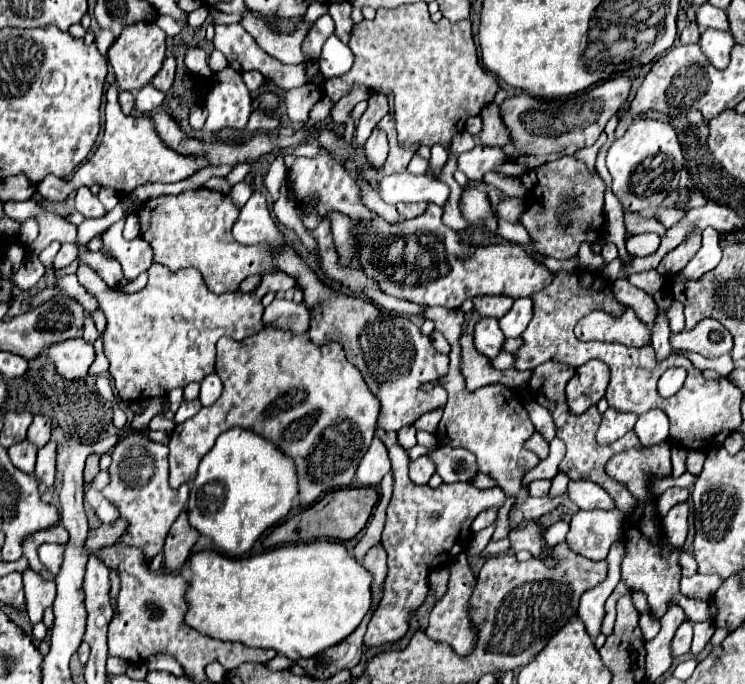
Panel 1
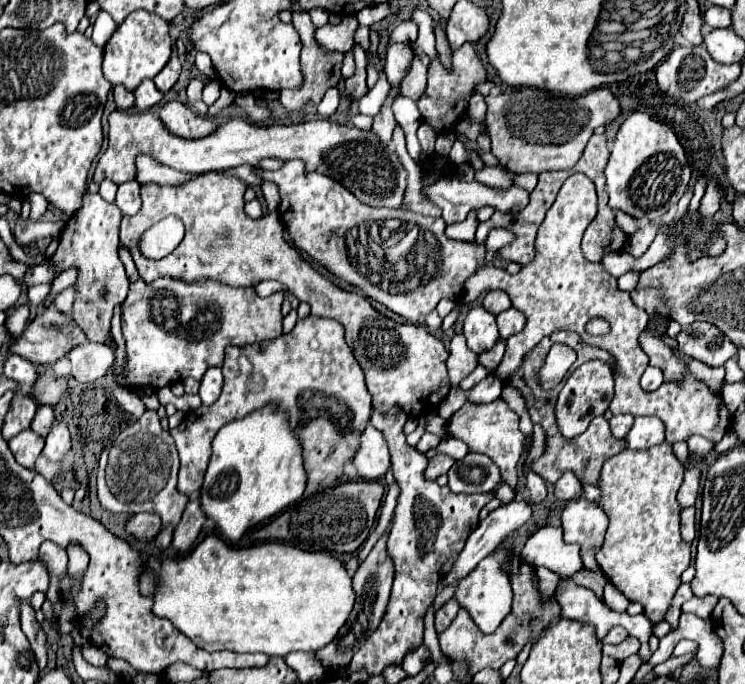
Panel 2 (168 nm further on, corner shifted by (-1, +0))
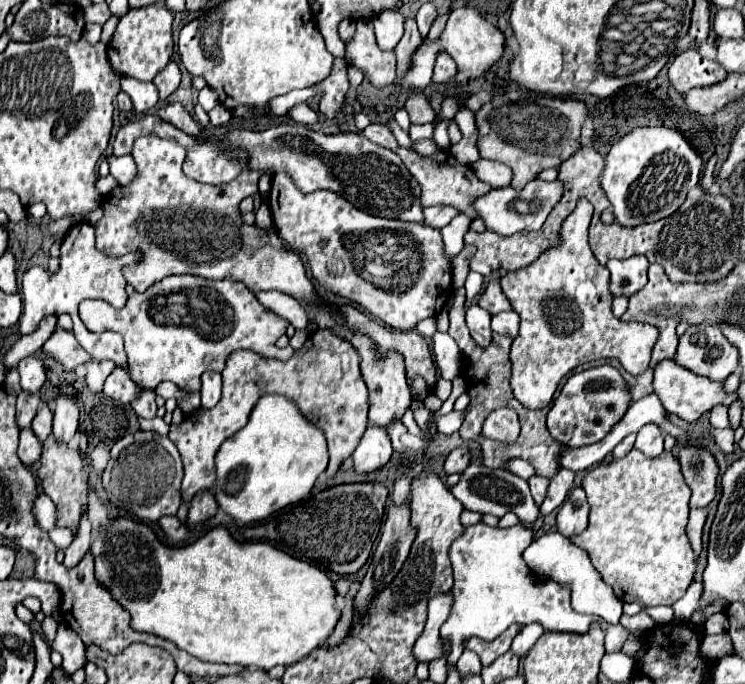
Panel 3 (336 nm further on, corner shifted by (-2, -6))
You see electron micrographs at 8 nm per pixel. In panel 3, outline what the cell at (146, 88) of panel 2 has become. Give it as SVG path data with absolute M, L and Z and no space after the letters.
M121 78L121 90L129 94L129 98L133 100L133 106L137 112L145 112L151 110L159 96L157 96L157 88L153 82L139 82L135 78Z

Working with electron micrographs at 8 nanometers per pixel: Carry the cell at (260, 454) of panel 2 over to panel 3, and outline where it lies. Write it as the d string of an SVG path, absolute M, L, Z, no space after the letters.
M267 394L267 396L261 396L261 400L257 400L247 426L221 444L215 458L217 480L215 480L213 492L221 510L229 514L237 526L259 524L265 518L269 518L273 512L307 498L315 480L327 468L327 462L329 462L329 456L327 456L327 442L325 442L323 430L315 426L309 418L305 418L299 412L299 408L285 396Z

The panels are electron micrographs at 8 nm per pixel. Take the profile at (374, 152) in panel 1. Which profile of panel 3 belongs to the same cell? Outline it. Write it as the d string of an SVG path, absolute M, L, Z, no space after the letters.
M407 18L405 20L405 34L399 40L399 44L395 46L395 54L397 54L397 68L399 74L405 74L411 66L411 56L413 52L419 48L419 44L423 42L419 30L417 30L417 22L415 18Z

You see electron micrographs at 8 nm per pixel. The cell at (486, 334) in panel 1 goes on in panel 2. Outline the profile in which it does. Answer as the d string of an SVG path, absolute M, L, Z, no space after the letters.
M482 306L472 308L464 320L464 336L470 350L474 350L476 354L490 350L500 338L496 316Z

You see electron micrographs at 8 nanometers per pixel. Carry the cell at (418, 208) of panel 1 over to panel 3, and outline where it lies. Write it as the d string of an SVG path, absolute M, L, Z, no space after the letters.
M431 206L431 208L423 208L423 214L425 214L427 226L443 228L459 214L459 210L453 206Z

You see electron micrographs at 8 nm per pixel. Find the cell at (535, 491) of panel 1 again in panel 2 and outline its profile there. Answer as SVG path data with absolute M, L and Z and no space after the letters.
M532 470L528 472L528 482L526 482L526 488L530 492L530 502L538 504L546 498L546 482L544 478L540 478L538 474L534 474Z

